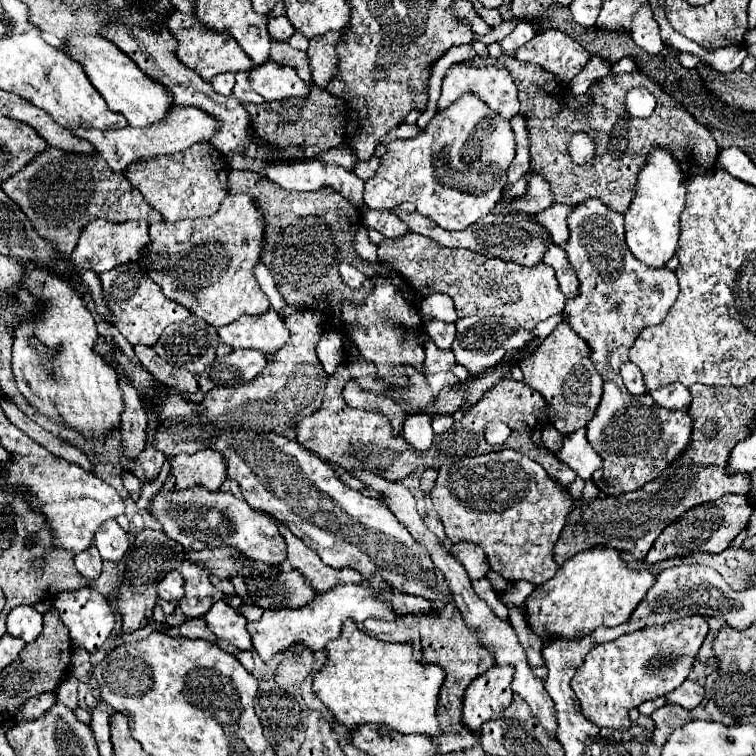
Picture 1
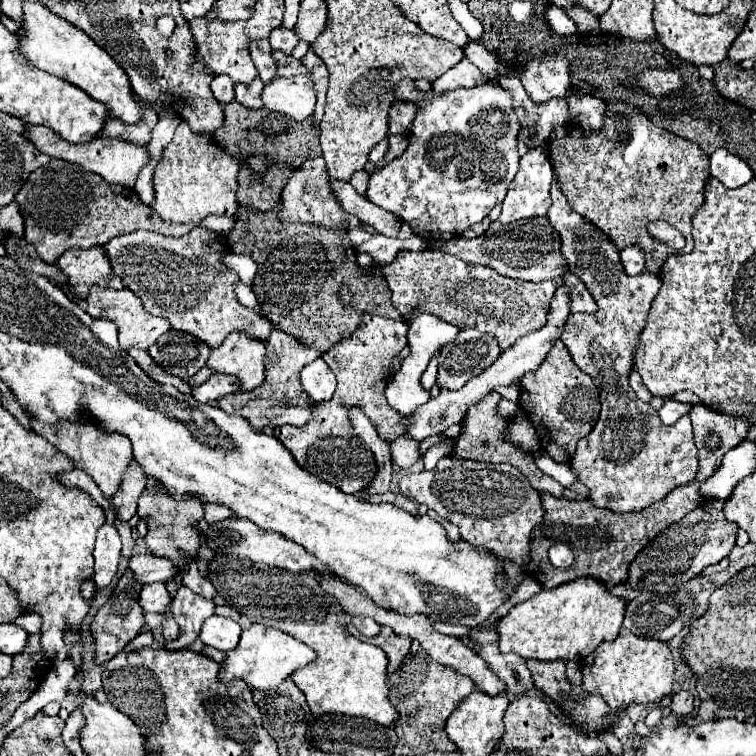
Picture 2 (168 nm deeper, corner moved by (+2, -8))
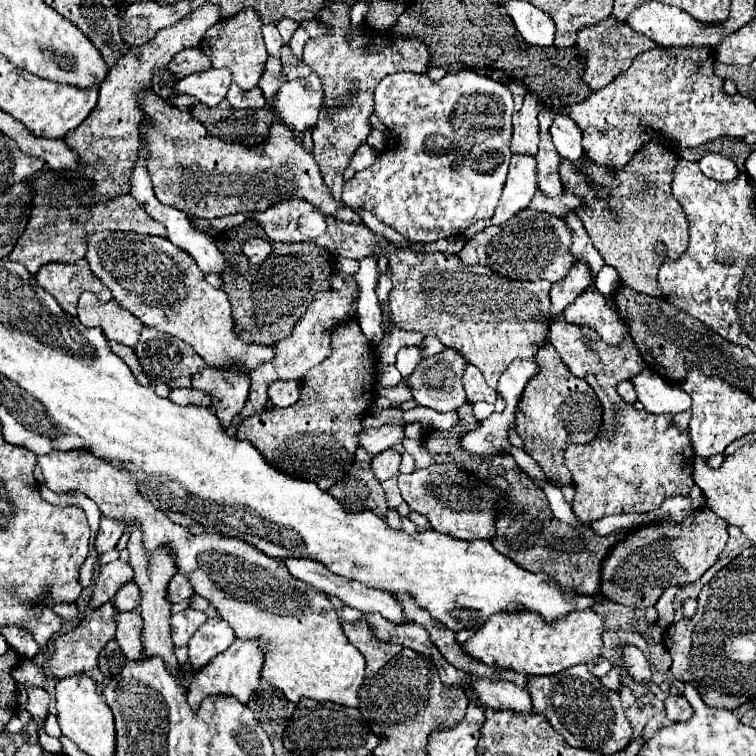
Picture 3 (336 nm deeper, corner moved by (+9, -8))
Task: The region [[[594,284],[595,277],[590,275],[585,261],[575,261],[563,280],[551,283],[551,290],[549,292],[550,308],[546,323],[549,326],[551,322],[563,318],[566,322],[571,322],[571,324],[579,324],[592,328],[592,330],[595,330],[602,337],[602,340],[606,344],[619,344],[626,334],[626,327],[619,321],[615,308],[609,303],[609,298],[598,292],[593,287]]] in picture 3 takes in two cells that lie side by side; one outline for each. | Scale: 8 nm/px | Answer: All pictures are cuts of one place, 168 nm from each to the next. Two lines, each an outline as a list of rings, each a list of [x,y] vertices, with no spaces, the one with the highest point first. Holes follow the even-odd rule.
[[[575,261],[563,280],[551,283],[549,292],[550,308],[546,319],[547,325],[551,325],[551,322],[561,318],[566,306],[571,304],[582,292],[593,287],[594,284],[595,277],[590,275],[585,261]]]
[[[590,287],[566,306],[561,318],[595,330],[609,345],[619,344],[626,334],[626,327],[619,321],[609,298],[595,287]]]

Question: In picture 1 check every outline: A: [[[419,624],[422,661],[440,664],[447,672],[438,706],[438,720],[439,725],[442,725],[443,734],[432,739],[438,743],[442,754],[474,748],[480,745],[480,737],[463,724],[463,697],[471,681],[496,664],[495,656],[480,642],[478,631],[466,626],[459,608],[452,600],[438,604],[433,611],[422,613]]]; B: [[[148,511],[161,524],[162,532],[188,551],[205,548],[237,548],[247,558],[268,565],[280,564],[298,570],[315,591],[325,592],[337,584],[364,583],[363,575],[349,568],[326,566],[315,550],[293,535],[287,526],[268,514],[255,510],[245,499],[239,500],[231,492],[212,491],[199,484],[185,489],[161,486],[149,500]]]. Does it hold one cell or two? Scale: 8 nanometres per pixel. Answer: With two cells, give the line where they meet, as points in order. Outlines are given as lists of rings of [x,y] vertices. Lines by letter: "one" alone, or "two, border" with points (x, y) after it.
A: one
B: two, border (272, 519), (285, 544), (286, 563)

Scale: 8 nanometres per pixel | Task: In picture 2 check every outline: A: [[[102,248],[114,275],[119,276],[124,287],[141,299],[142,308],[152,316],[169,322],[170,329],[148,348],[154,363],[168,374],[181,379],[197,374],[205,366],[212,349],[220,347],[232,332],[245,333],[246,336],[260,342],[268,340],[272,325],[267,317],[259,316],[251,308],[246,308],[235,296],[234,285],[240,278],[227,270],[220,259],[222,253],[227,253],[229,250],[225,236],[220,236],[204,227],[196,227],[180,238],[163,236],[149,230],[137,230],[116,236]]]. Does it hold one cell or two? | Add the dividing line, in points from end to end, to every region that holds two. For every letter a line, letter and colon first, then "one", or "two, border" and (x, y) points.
A: two, border (170, 329), (186, 331), (196, 336), (211, 349)

